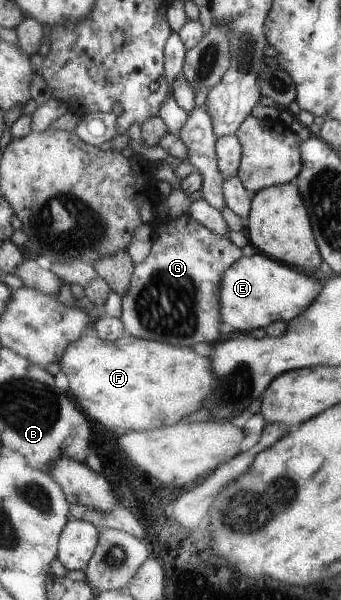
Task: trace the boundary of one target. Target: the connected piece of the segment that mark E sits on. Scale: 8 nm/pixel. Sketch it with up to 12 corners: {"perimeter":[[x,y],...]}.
{"perimeter":[[256,251],[226,269],[222,318],[240,333],[289,323],[321,279]]}

